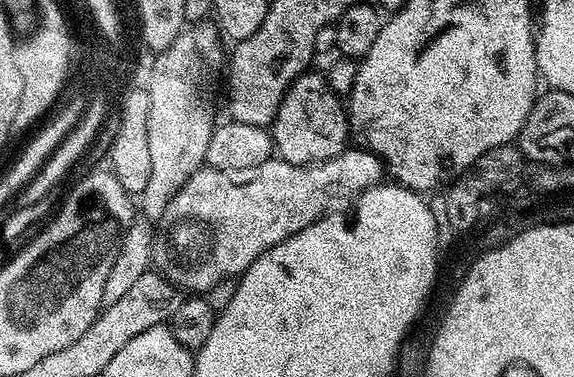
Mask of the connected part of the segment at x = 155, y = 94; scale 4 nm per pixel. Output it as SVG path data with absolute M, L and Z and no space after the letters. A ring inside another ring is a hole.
M199 21L188 26L172 43L154 56L151 80L145 83L149 93L149 185L141 196L141 211L157 221L165 213L165 205L206 164L209 137L213 130L211 111L199 96L199 86L211 75L211 69L224 62L225 47L221 31L214 22ZM220 39L220 40L219 40ZM223 42L223 43L222 43Z

